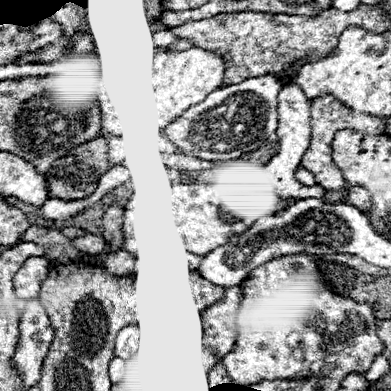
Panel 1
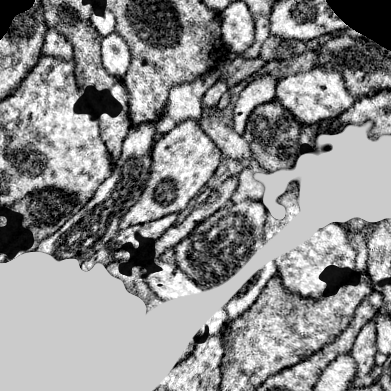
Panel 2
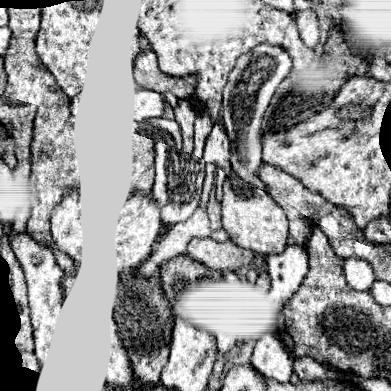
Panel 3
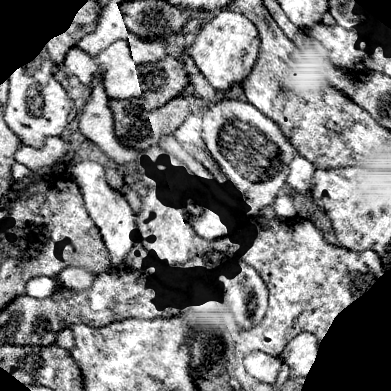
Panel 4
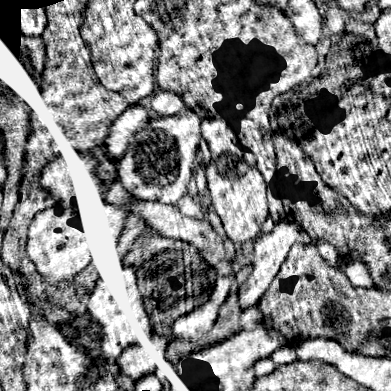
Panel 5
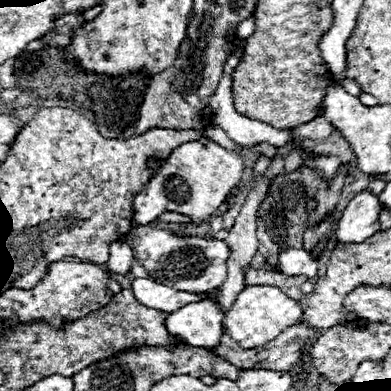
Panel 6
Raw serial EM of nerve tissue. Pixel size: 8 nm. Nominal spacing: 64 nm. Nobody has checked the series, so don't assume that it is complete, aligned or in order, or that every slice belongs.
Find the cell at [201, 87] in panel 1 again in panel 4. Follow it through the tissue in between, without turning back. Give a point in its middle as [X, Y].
[227, 46]

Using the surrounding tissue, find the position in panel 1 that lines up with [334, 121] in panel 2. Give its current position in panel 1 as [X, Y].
[19, 148]

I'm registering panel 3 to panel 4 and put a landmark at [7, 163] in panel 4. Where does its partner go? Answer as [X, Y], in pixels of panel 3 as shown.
[297, 385]

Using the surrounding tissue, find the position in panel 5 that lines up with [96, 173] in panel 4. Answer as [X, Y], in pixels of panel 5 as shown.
[243, 294]

